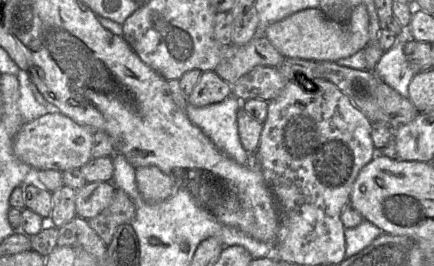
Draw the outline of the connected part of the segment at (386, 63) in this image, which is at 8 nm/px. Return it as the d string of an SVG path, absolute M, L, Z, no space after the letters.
M408 27L403 29L404 34L397 36L394 46L383 53L373 72L400 95L408 97L408 86L415 73L405 57L404 45L413 38L409 34Z

